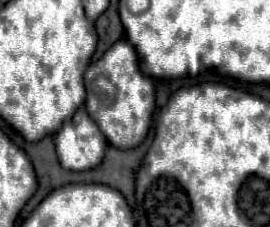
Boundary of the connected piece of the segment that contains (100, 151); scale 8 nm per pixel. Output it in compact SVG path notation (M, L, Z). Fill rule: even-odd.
M81 106L77 114L55 134L59 164L65 170L83 172L101 164L107 142L97 124Z

